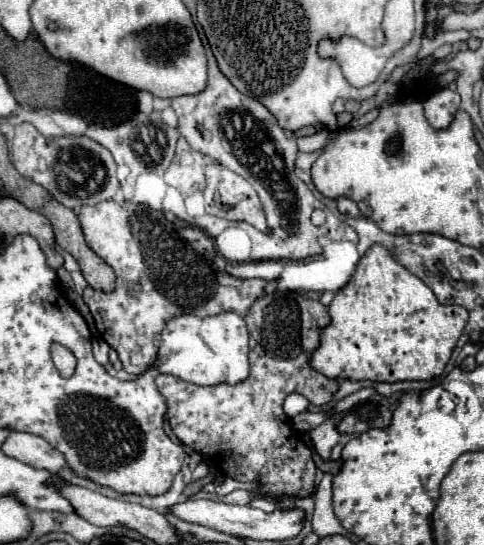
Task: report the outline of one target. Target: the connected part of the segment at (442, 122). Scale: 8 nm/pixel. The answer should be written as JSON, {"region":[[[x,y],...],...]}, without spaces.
{"region":[[[437,88],[437,92],[433,92],[431,96],[427,96],[423,100],[423,110],[425,110],[427,122],[437,130],[447,128],[459,108],[459,102],[461,102],[461,98],[457,92],[449,90],[449,88]]]}

